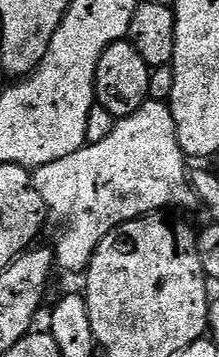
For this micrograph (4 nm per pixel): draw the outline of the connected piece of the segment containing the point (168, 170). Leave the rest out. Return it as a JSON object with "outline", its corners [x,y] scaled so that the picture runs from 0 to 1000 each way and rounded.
{"outline":[[[680,277],[635,308],[543,333],[521,367],[502,370],[484,392],[397,401],[356,426],[169,468],[151,479],[146,513],[192,549],[215,625],[274,644],[265,678],[247,686],[247,728],[260,748],[329,768],[379,770],[447,683],[521,639],[594,616],[658,611],[676,599],[763,591],[758,583],[900,585],[909,555],[877,527],[849,459],[849,437],[813,403],[808,350],[795,347],[781,300],[753,286]]]}

